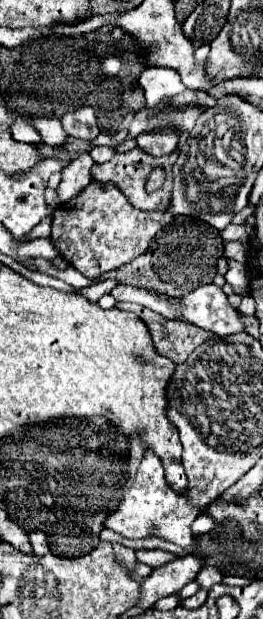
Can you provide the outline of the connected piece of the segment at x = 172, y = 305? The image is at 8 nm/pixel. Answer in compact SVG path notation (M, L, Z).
M214 283L212 285L202 285L198 289L194 289L192 293L188 293L186 297L182 299L174 299L174 297L168 297L168 295L160 295L160 293L154 293L154 291L148 291L148 289L142 289L142 287L132 287L132 285L116 285L110 295L116 299L116 301L132 301L132 303L140 303L160 315L164 315L166 319L182 319L186 323L194 323L198 325L200 329L206 329L206 331L212 331L216 335L232 335L232 333L240 333L244 329L242 321L240 321L240 315L238 311L228 303L228 297L226 293L216 287Z

